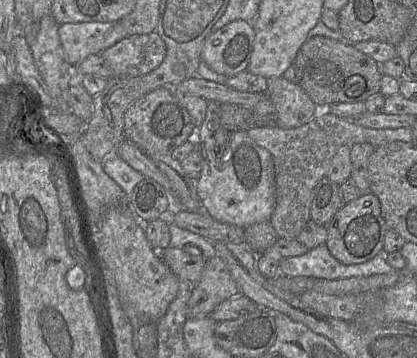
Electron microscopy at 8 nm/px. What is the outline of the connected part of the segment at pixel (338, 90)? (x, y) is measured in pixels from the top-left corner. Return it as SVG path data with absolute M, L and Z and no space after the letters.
M324 36L307 38L295 60L297 83L317 106L364 102L381 93L381 65L352 45Z

